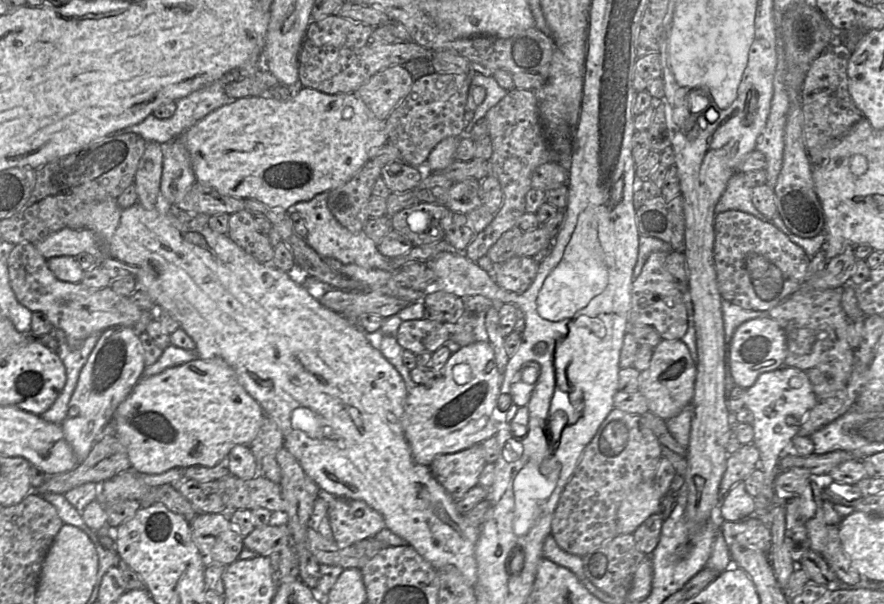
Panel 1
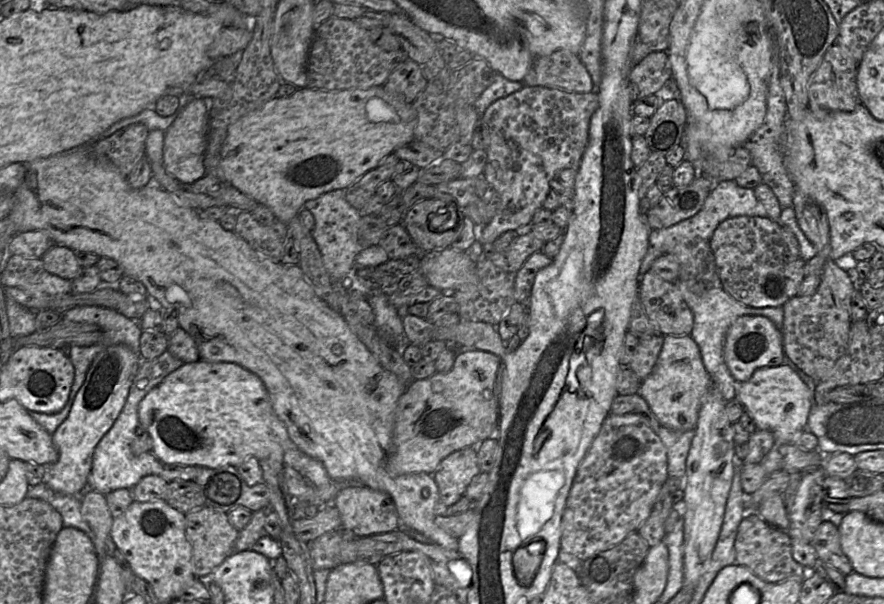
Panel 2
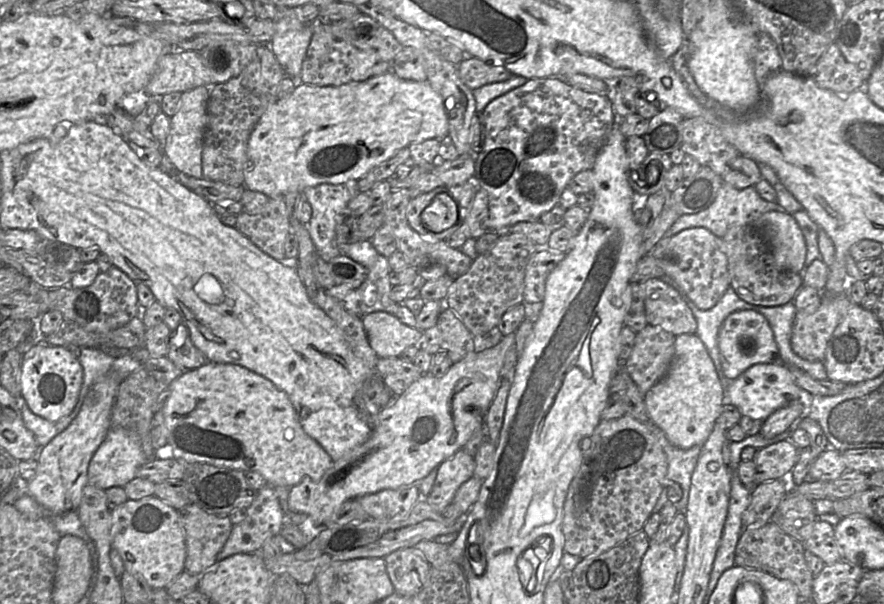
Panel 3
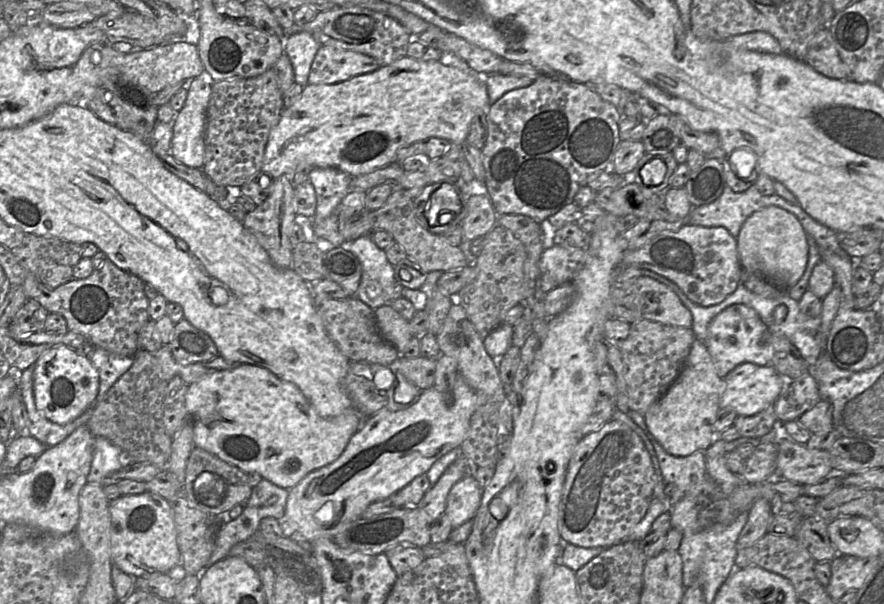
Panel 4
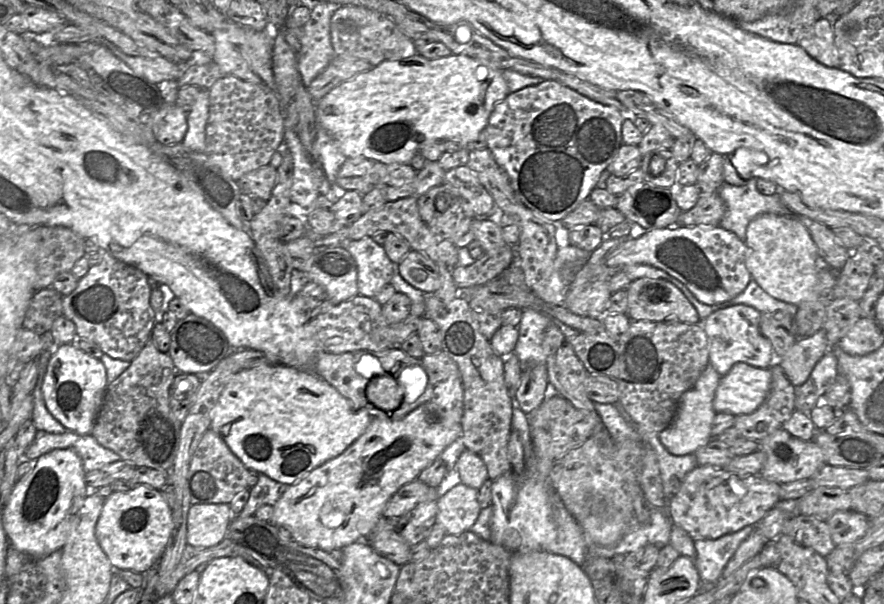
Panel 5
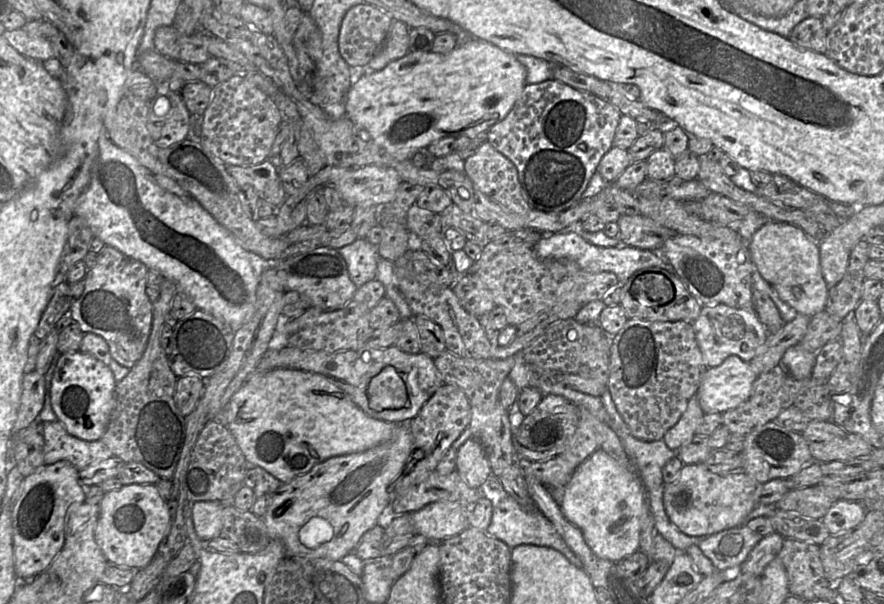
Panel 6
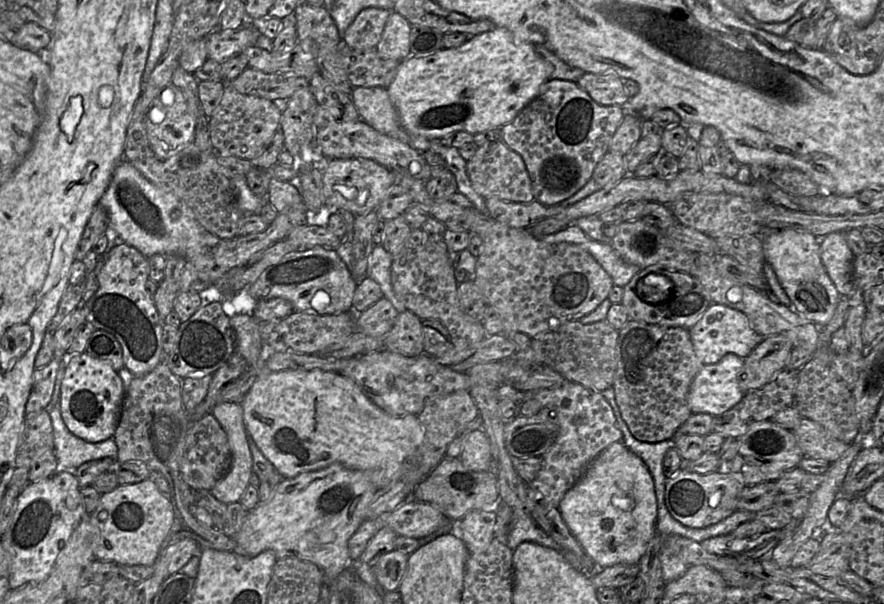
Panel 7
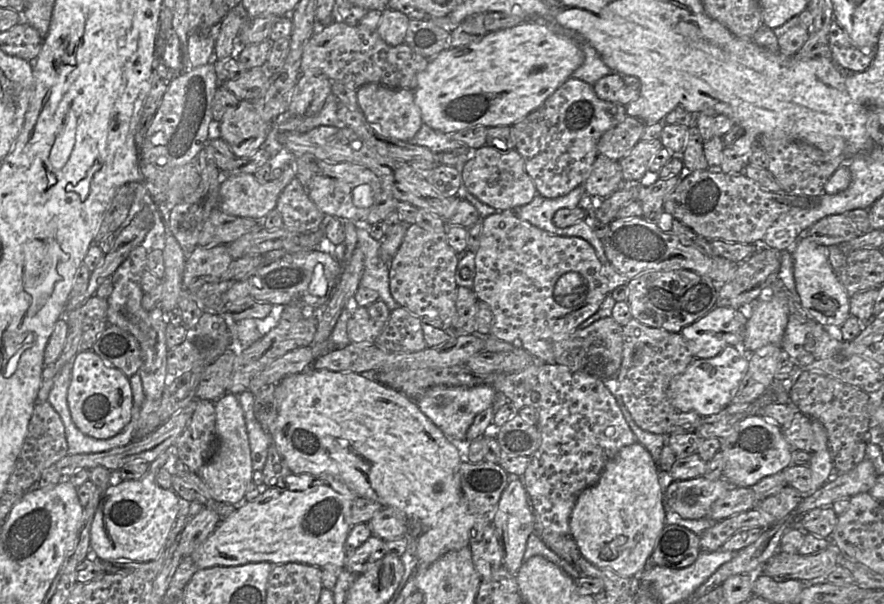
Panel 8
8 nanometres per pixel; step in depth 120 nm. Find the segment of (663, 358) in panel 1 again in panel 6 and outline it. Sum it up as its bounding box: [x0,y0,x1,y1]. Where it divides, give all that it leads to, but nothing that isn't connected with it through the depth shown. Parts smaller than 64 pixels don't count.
[663,394,704,451]

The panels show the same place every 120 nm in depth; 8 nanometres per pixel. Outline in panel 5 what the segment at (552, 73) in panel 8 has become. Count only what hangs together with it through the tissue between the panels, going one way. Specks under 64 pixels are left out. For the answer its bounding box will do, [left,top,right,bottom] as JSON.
[315,53,508,165]

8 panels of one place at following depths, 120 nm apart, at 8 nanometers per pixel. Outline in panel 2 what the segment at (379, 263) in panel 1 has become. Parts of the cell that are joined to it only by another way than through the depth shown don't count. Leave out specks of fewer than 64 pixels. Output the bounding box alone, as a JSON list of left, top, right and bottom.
[302,189,364,279]

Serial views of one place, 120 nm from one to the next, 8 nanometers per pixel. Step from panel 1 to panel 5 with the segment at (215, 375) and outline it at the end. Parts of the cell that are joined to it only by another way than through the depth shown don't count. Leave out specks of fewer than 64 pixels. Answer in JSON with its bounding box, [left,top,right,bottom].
[210,364,373,485]

